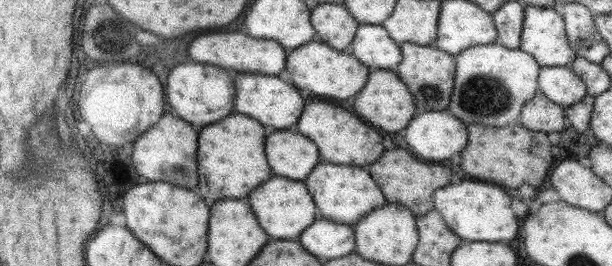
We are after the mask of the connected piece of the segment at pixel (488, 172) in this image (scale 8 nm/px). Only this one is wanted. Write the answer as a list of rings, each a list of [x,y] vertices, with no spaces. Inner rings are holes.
[[[468,125],[468,145],[464,147],[460,167],[470,177],[478,177],[482,181],[492,181],[506,187],[520,187],[520,185],[542,185],[546,171],[552,163],[550,154],[551,143],[544,132],[528,131],[522,125],[508,125],[508,127],[484,127],[484,125]]]

